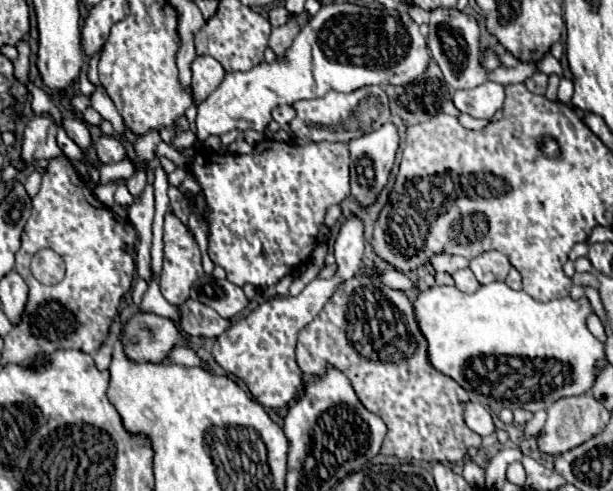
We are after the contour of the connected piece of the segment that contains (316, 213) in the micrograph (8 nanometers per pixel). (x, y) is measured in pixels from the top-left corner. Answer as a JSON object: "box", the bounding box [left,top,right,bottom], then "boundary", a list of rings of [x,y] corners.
{"box":[189,138,349,290],"boundary":[[[265,138],[247,156],[201,150],[189,168],[207,200],[209,210],[209,256],[227,272],[235,286],[251,282],[259,290],[277,284],[285,274],[303,266],[317,244],[325,210],[349,196],[349,150],[341,142],[311,142],[305,146]]]}

